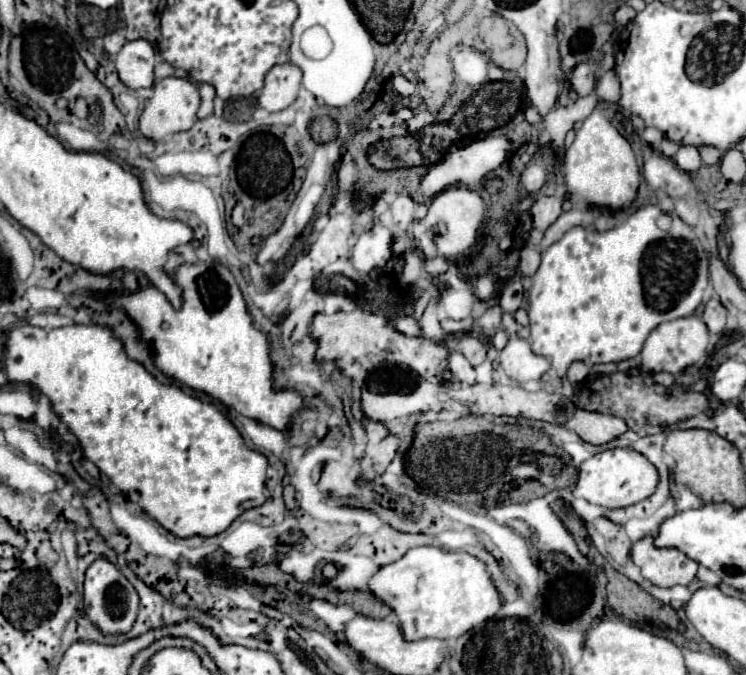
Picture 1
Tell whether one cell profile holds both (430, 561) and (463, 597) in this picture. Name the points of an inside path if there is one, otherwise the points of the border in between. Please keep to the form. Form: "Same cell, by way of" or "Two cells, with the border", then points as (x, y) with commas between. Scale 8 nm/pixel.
Same cell, by way of (450, 578)

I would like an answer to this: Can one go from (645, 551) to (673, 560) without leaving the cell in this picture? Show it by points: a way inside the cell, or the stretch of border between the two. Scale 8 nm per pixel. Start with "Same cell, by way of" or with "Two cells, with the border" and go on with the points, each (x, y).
Same cell, by way of (659, 559)

